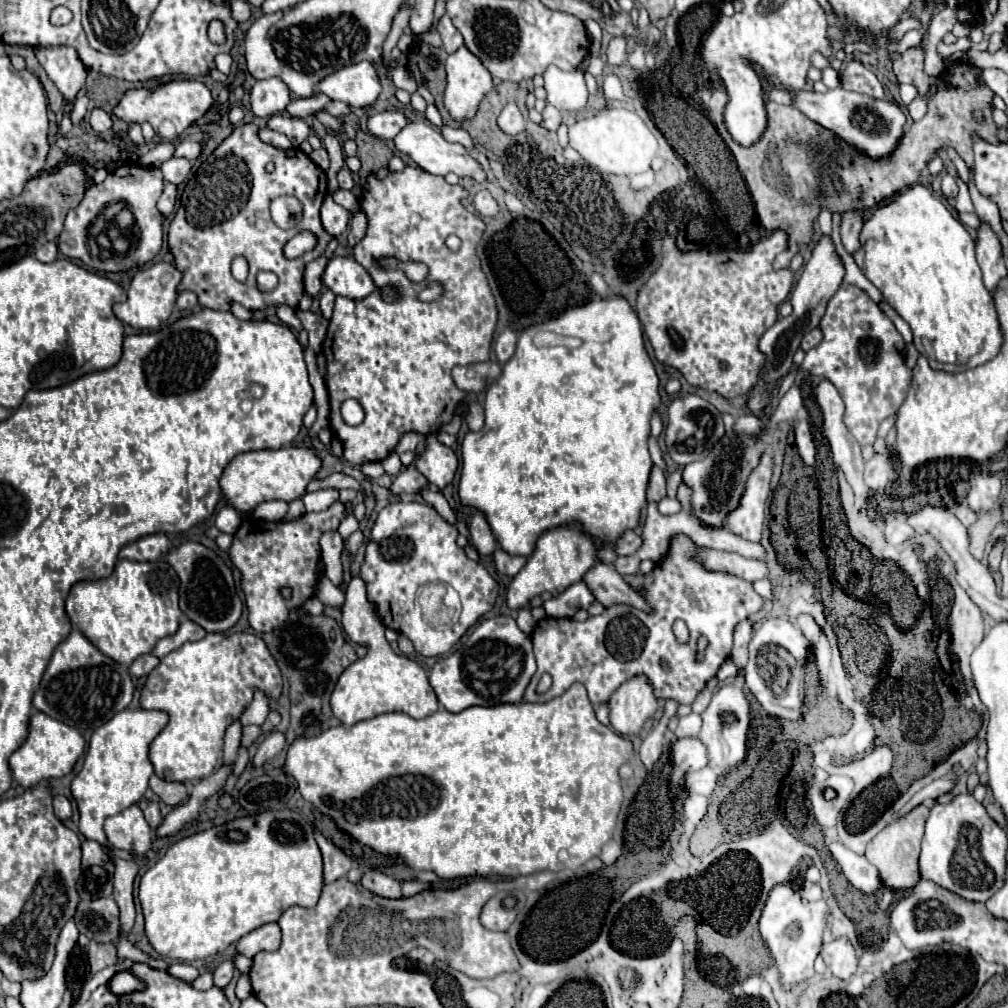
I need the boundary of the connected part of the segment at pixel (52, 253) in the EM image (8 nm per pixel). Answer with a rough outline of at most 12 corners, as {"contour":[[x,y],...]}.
{"contour":[[56,242],[36,250],[40,262],[52,262],[58,254]]}

